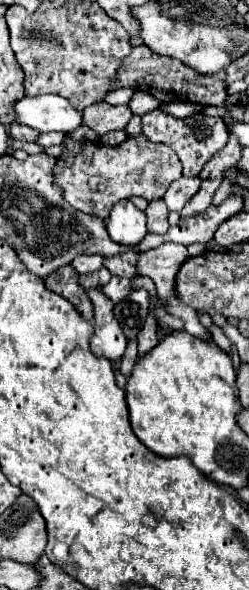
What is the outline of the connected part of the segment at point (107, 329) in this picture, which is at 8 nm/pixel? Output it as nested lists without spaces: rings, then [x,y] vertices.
[[[89,289],[87,295],[95,307],[95,335],[91,341],[91,349],[97,357],[117,361],[125,353],[127,337],[113,317],[113,303],[105,295],[101,295],[99,289]]]

